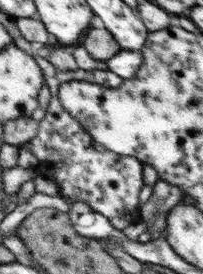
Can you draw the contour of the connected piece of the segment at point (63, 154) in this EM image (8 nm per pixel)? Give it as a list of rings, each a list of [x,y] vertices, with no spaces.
[[[36,56],[38,63],[45,71],[45,78],[50,89],[51,98],[45,117],[41,120],[38,135],[29,143],[34,155],[39,157],[38,171],[48,179],[52,179],[60,196],[66,201],[90,204],[97,212],[105,215],[113,227],[120,230],[132,226],[138,215],[140,193],[145,182],[145,163],[136,157],[124,156],[110,151],[105,145],[98,143],[77,118],[66,111],[59,97],[61,85],[69,81],[91,81],[115,90],[124,83],[124,78],[117,73],[106,70],[76,71],[58,69],[49,59]]]

